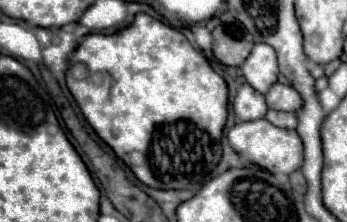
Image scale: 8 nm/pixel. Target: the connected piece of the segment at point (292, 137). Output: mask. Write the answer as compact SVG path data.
M265 118L237 122L233 128L229 128L227 140L235 152L243 154L253 164L269 170L271 174L291 174L291 172L299 170L303 164L303 144L299 140L299 134L295 130L279 128L271 122L267 122Z

